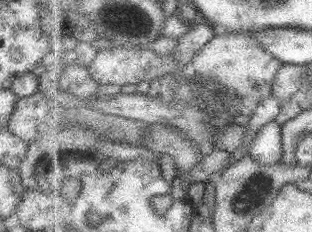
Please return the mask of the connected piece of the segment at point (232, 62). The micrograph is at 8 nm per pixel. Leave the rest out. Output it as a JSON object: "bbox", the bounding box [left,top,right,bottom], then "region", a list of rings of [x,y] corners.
{"bbox":[190,32,285,107],"region":[[[220,32],[199,51],[190,69],[203,77],[217,80],[225,90],[235,90],[239,98],[253,107],[275,96],[274,82],[285,65],[283,60],[275,58],[275,55],[263,46],[263,42],[259,42],[257,36],[250,33]]]}

